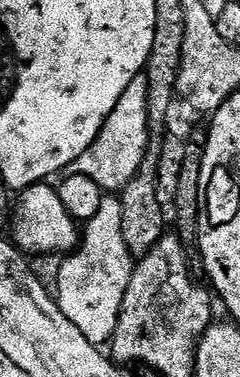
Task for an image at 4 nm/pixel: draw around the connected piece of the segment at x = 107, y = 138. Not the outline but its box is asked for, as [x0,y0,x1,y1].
[74,75,149,194]

